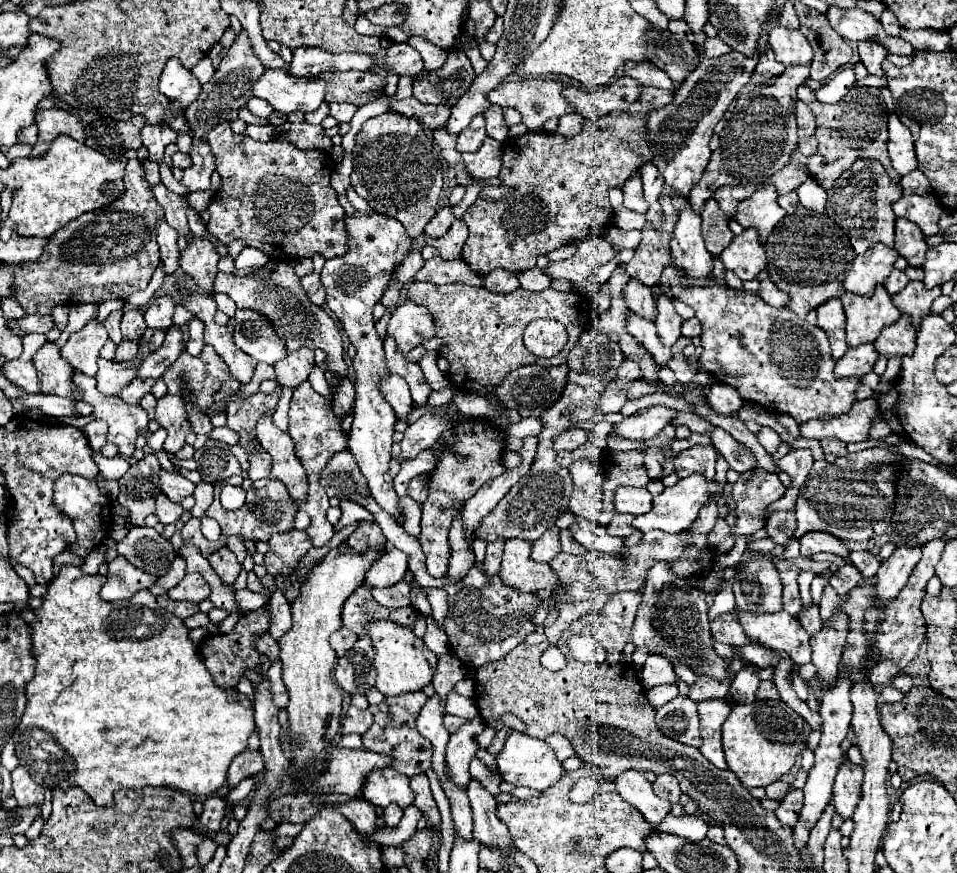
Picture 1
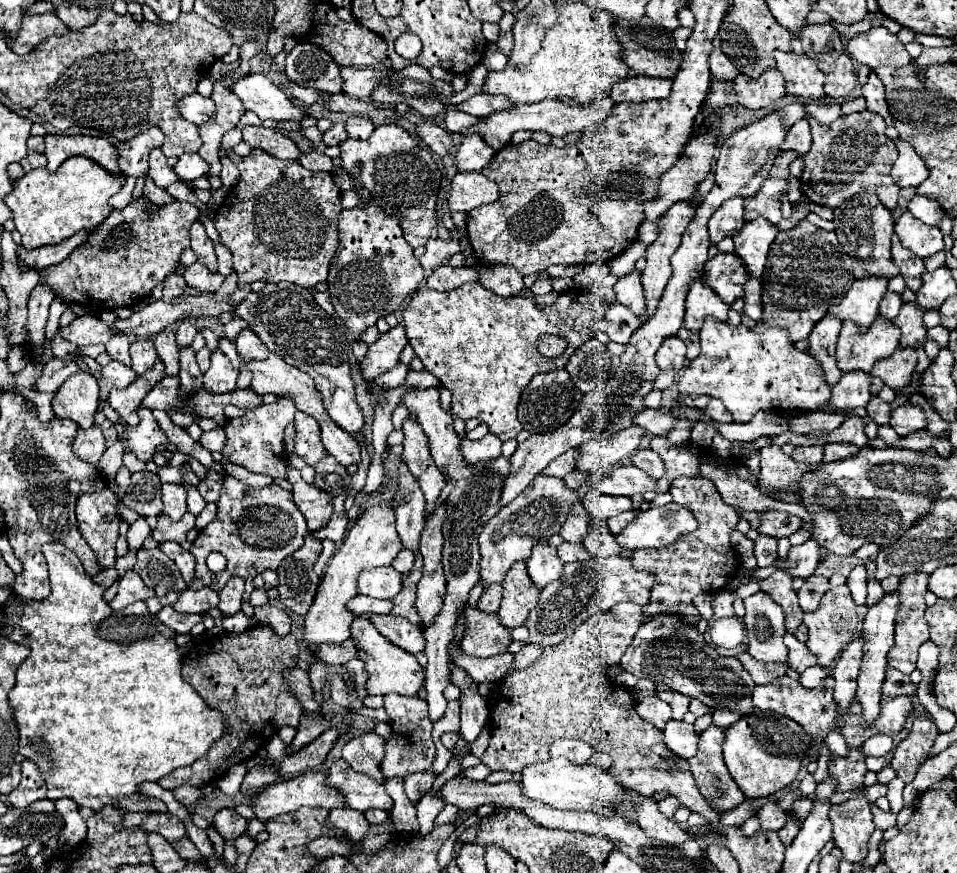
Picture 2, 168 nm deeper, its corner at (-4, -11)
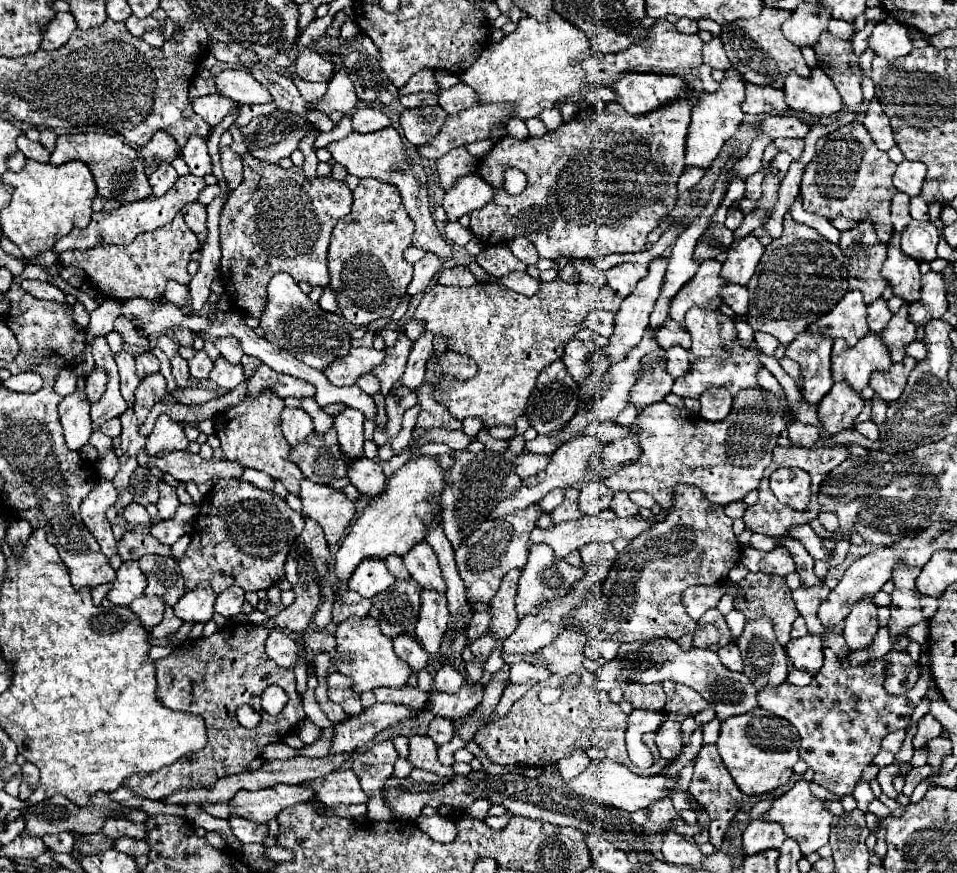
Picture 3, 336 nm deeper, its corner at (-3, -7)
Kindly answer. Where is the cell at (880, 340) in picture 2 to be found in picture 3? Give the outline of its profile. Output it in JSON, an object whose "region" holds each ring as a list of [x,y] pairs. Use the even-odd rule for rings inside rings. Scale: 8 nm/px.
{"region":[[[869,333],[855,347],[845,347],[841,339],[833,341],[831,377],[833,383],[845,381],[853,391],[861,393],[869,385],[873,371],[889,371],[891,359],[879,335]]]}

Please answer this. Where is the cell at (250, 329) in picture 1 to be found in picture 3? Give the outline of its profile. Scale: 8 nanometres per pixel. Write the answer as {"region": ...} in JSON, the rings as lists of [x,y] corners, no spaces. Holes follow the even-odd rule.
{"region":[[[219,337],[215,339],[215,347],[219,349],[219,353],[229,361],[229,363],[241,363],[241,357],[243,357],[243,351],[241,351],[241,345],[235,337]]]}

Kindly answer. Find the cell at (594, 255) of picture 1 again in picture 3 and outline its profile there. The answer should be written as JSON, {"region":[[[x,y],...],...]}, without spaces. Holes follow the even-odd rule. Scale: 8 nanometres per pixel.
{"region":[[[509,273],[509,275],[503,275],[503,277],[495,277],[501,285],[505,285],[507,289],[511,289],[511,291],[517,291],[517,293],[521,293],[521,295],[525,295],[525,297],[531,297],[531,295],[535,295],[537,291],[539,291],[539,281],[537,279],[533,279],[531,275],[527,275],[527,273]]]}

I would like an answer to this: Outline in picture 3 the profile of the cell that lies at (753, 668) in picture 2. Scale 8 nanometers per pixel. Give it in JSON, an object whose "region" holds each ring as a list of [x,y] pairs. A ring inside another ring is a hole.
{"region":[[[733,641],[727,643],[725,647],[721,647],[717,651],[717,655],[719,655],[719,661],[723,663],[723,667],[727,667],[731,671],[741,671],[741,655],[739,655],[739,649]]]}

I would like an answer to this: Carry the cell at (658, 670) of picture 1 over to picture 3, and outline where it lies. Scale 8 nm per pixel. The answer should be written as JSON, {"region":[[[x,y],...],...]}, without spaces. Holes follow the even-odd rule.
{"region":[[[663,681],[663,689],[667,695],[667,705],[665,705],[667,719],[679,721],[679,715],[689,717],[709,707],[709,703],[695,689],[687,685],[679,685],[675,681]]]}

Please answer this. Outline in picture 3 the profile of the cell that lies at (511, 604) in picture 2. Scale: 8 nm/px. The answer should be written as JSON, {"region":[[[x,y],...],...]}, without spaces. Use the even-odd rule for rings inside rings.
{"region":[[[521,569],[509,571],[501,581],[499,591],[495,593],[495,597],[489,603],[489,607],[491,607],[489,635],[493,635],[497,641],[507,639],[519,623],[519,617],[515,613],[515,593],[517,593],[519,575],[521,575]]]}

